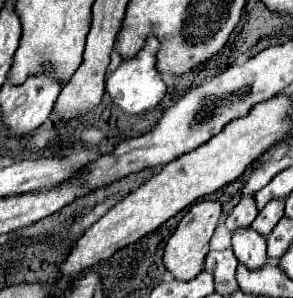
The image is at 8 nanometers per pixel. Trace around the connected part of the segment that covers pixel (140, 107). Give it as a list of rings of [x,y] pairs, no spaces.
[[[147,38],[145,48],[131,60],[125,60],[119,64],[119,68],[107,78],[107,92],[111,100],[127,114],[127,116],[139,116],[149,110],[153,110],[167,94],[167,86],[161,80],[161,74],[157,74],[155,68],[155,52],[159,48],[159,42],[155,38]]]

